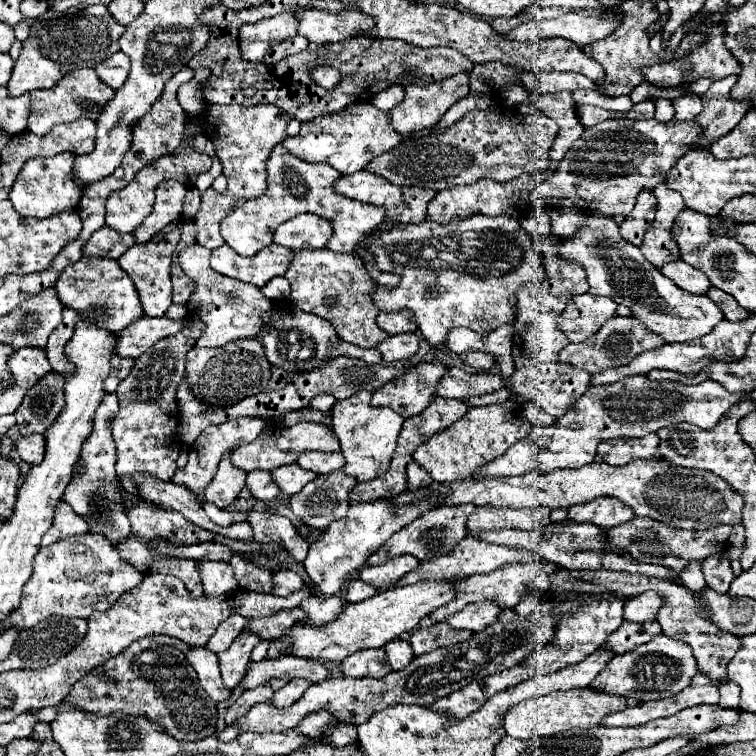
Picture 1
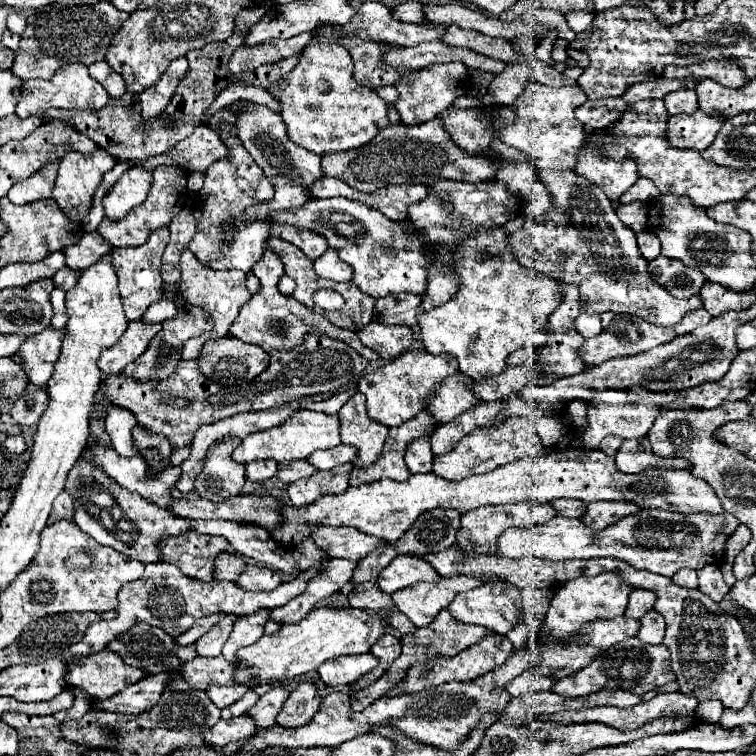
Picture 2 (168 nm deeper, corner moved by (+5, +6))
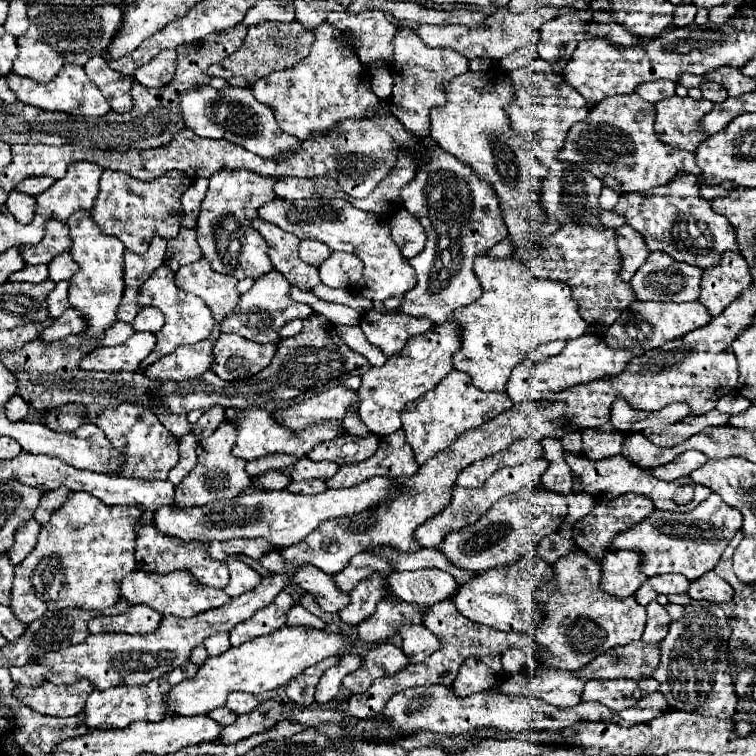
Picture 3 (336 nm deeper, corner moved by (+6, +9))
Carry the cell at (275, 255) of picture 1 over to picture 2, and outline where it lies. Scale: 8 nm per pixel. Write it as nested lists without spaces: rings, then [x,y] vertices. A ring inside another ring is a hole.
[[[269,247],[265,249],[263,257],[253,265],[251,273],[261,281],[263,287],[261,287],[259,293],[255,293],[255,295],[251,297],[251,301],[249,301],[247,305],[241,307],[239,317],[237,317],[235,323],[231,325],[233,337],[237,337],[237,339],[241,339],[241,341],[245,341],[245,343],[259,345],[263,351],[271,353],[271,351],[281,351],[281,349],[283,349],[283,351],[295,349],[295,347],[299,347],[299,345],[305,341],[307,335],[317,333],[317,335],[327,335],[327,337],[331,337],[331,339],[339,339],[339,341],[351,345],[359,355],[363,355],[363,357],[369,359],[369,361],[379,359],[379,355],[377,355],[373,349],[365,347],[365,345],[359,341],[357,333],[347,331],[347,329],[339,329],[339,327],[331,325],[323,315],[315,315],[313,309],[307,309],[303,303],[299,303],[299,301],[295,301],[295,299],[291,299],[291,297],[285,297],[285,295],[281,295],[281,293],[277,291],[277,279],[283,275],[283,263],[279,261],[277,253],[271,253]]]

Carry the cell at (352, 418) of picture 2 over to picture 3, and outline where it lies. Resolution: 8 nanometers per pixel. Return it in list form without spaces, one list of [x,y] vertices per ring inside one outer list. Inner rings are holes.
[[[350,410],[350,412],[346,414],[344,426],[346,426],[348,434],[352,434],[352,436],[368,436],[368,434],[370,434],[370,430],[360,422],[360,416],[358,416],[354,410]]]

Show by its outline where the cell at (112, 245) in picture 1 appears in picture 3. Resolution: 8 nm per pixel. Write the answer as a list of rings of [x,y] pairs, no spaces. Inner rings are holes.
[[[60,254],[58,258],[54,258],[50,264],[48,264],[48,278],[54,280],[54,282],[62,282],[62,280],[68,280],[72,278],[72,274],[78,272],[78,266],[72,262],[70,254]]]

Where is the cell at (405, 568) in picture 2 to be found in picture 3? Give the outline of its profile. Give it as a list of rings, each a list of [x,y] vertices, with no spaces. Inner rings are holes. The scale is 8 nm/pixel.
[[[436,568],[394,572],[388,576],[388,586],[400,600],[420,606],[432,606],[436,602],[450,600],[458,590],[454,576]]]

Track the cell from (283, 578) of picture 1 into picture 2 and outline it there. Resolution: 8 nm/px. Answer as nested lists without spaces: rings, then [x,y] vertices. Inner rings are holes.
[[[247,565],[237,579],[237,585],[243,585],[243,589],[247,591],[273,591],[281,585],[281,575],[267,567]]]

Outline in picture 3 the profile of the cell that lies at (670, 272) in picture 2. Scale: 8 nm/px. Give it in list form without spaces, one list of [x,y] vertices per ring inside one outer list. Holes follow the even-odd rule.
[[[650,252],[646,262],[636,270],[636,274],[630,280],[630,286],[638,300],[660,300],[660,302],[692,302],[698,300],[700,294],[700,278],[702,270],[698,266],[690,266],[684,262],[676,262],[668,254],[662,252]]]

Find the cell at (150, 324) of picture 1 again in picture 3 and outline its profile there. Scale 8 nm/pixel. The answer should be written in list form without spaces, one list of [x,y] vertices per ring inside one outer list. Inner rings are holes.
[[[150,332],[132,334],[122,346],[96,348],[86,354],[80,362],[80,370],[96,370],[96,372],[134,372],[140,362],[154,350],[156,336]]]

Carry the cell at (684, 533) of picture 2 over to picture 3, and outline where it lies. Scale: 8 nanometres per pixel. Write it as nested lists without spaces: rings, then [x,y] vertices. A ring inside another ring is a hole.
[[[710,494],[702,504],[698,504],[692,512],[662,512],[656,510],[650,518],[642,524],[622,532],[614,538],[614,550],[638,550],[644,556],[642,572],[646,576],[678,572],[684,574],[688,580],[696,580],[702,574],[710,572],[728,542],[734,534],[742,528],[742,514],[740,510],[724,504],[718,494]]]

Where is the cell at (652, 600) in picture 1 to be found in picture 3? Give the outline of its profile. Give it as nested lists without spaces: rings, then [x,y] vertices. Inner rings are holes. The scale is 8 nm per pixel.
[[[662,574],[648,578],[642,588],[634,594],[636,602],[642,606],[648,606],[652,600],[656,600],[660,594],[674,594],[674,592],[686,592],[690,586],[688,578],[682,578],[680,574]]]

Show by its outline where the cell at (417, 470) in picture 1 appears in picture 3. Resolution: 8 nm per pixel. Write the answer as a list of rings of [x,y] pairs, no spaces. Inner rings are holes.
[[[452,370],[434,390],[406,404],[406,408],[402,410],[402,430],[406,434],[406,442],[416,454],[416,462],[424,464],[438,452],[446,450],[466,430],[478,428],[484,422],[492,420],[496,414],[502,414],[510,408],[512,402],[504,392],[482,392],[472,384],[472,378],[468,374]]]

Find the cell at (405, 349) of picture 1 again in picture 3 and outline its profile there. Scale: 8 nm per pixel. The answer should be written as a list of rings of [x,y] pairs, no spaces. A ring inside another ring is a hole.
[[[370,310],[368,314],[362,314],[360,328],[364,336],[386,356],[394,356],[404,348],[408,338],[428,332],[432,326],[430,322],[426,322],[426,318],[410,318],[400,310],[392,310],[386,314]]]

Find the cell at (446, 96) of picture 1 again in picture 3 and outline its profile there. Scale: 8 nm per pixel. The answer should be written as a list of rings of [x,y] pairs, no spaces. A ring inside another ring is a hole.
[[[398,28],[394,34],[394,62],[390,66],[390,74],[394,78],[394,88],[390,96],[392,114],[402,122],[402,126],[418,138],[430,136],[430,108],[446,102],[446,94],[442,84],[468,72],[468,60],[450,50],[450,48],[428,48],[418,34],[410,28]]]

